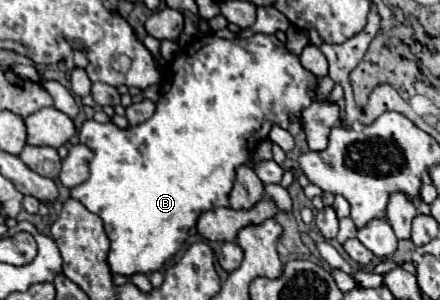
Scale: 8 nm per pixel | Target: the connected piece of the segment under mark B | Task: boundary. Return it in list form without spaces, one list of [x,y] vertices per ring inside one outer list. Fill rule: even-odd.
[[[207,34],[171,62],[171,76],[167,68],[161,88],[163,98],[159,98],[157,110],[147,122],[121,130],[113,122],[99,124],[87,120],[79,130],[81,144],[93,150],[93,160],[89,164],[89,180],[75,186],[71,198],[79,198],[89,212],[101,216],[105,234],[111,240],[107,264],[113,276],[131,278],[133,274],[161,270],[163,264],[179,252],[189,236],[189,228],[197,224],[203,212],[221,206],[229,208],[229,190],[235,182],[235,170],[243,164],[251,164],[257,140],[265,140],[275,124],[289,128],[291,118],[297,118],[303,128],[301,110],[311,106],[317,76],[303,68],[299,56],[291,54],[275,36],[255,34],[243,40],[223,40],[215,34]]]

